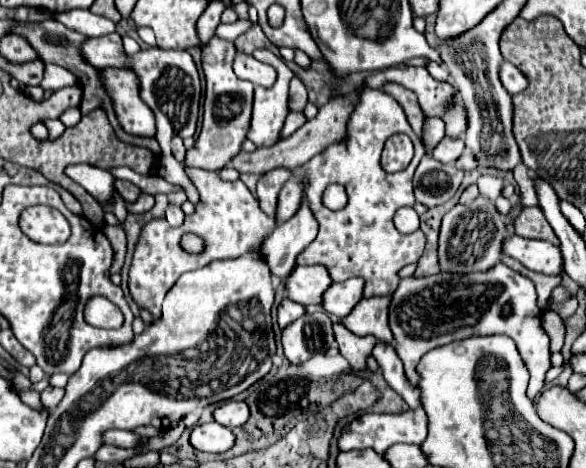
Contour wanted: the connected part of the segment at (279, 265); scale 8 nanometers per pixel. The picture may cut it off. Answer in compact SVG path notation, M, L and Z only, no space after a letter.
M303 196L303 202L295 216L283 224L277 224L277 228L271 232L271 236L263 242L263 254L267 256L267 264L271 274L279 278L287 278L289 270L295 266L295 258L313 238L317 236L319 224L309 208L307 196Z

